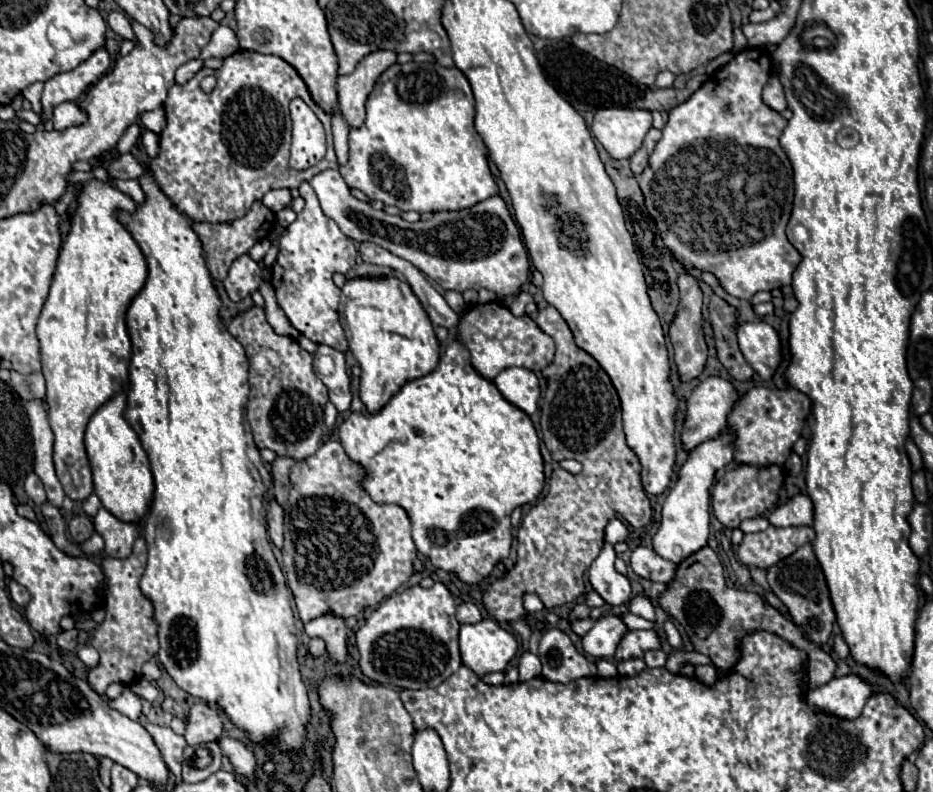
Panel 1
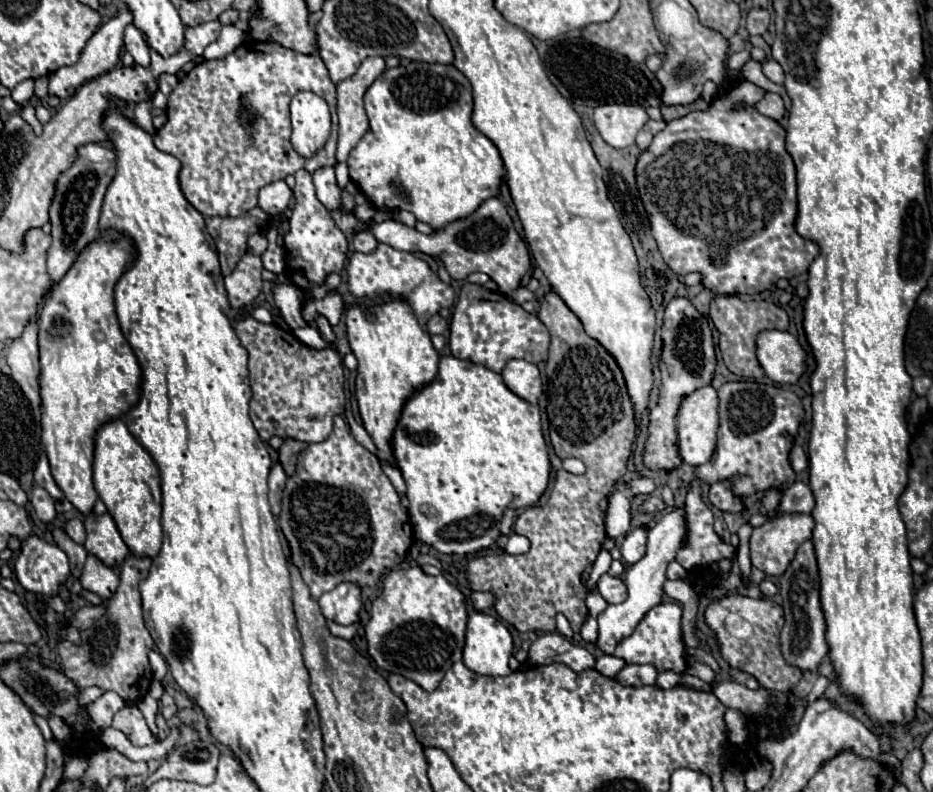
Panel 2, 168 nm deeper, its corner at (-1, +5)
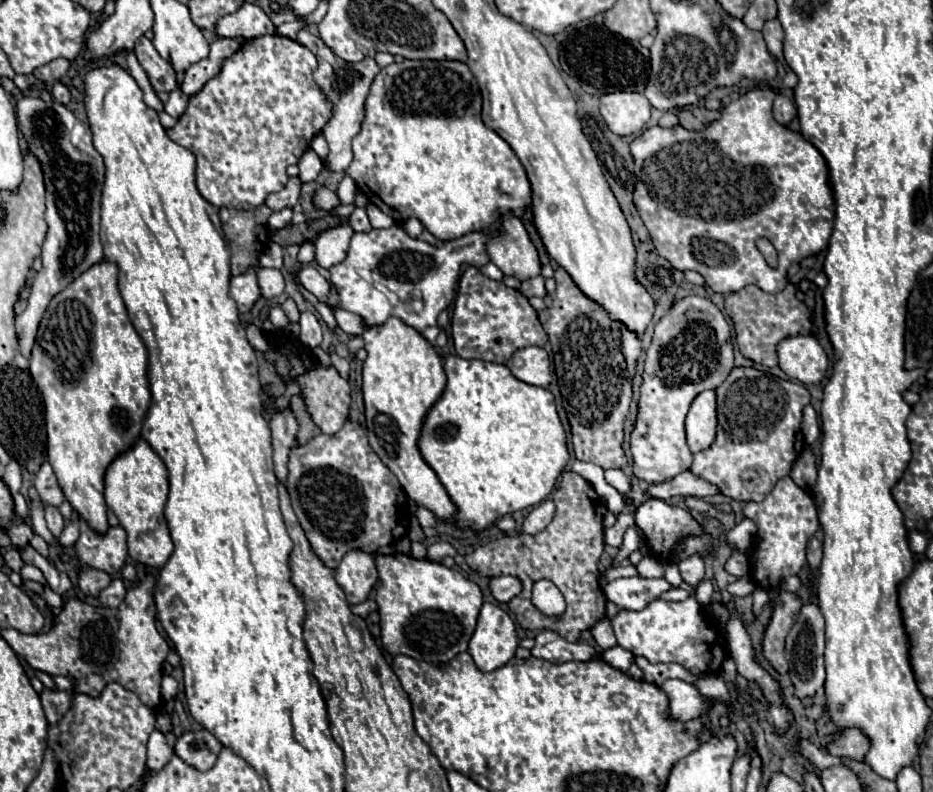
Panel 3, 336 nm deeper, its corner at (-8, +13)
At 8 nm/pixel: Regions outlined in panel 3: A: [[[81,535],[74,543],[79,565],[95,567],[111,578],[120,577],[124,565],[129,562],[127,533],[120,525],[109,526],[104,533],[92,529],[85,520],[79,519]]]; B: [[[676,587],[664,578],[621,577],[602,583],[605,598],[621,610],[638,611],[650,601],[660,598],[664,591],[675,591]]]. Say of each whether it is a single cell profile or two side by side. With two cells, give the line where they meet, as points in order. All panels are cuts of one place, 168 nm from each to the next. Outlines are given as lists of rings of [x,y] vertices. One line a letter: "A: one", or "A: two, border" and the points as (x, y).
A: one
B: one

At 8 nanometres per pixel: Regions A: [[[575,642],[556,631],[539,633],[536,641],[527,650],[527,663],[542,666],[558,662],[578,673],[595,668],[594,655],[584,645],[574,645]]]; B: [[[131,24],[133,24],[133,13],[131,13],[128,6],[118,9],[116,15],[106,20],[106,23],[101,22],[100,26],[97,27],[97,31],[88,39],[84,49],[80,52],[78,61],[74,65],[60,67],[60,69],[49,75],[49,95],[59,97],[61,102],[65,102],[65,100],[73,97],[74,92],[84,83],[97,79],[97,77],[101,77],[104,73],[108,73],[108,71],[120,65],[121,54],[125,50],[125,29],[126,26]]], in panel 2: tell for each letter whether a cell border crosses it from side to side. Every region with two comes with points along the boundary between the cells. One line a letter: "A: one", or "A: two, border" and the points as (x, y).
A: one
B: one

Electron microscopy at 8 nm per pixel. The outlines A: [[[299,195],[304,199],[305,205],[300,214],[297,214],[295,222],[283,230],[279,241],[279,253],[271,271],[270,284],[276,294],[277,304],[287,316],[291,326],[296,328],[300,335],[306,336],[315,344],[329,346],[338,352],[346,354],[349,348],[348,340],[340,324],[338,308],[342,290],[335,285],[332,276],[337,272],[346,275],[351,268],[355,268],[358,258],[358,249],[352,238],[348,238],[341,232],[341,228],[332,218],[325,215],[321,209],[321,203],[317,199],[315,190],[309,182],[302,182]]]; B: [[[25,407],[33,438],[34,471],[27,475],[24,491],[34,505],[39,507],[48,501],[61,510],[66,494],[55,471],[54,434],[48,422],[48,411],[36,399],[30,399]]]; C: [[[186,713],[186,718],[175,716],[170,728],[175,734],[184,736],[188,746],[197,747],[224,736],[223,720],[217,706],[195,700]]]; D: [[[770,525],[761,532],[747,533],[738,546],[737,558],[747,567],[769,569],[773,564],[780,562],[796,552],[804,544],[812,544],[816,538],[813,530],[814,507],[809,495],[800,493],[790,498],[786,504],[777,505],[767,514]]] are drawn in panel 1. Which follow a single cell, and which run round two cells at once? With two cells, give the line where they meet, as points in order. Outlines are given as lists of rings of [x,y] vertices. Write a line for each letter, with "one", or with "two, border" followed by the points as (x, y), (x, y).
A: one
B: two, border (34, 471), (41, 482), (47, 500)
C: one
D: two, border (770, 525), (809, 525), (811, 527)

